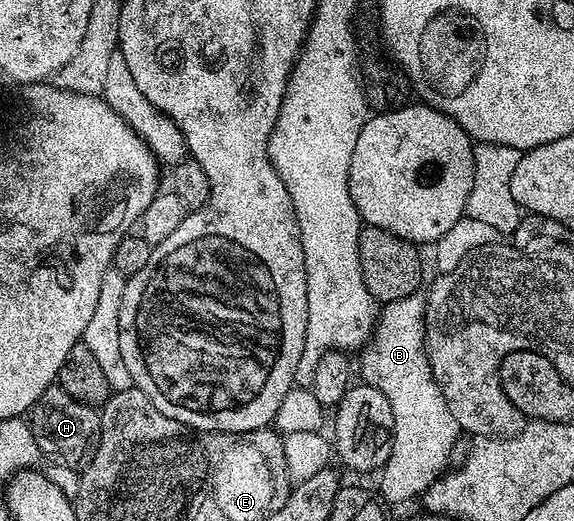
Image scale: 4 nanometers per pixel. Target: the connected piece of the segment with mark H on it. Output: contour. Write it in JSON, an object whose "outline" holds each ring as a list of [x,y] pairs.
{"outline":[[[53,385],[38,397],[27,424],[34,433],[34,441],[38,441],[41,456],[48,458],[56,453],[57,460],[65,466],[84,467],[91,462],[99,443],[100,417],[101,412],[97,408],[78,402],[66,393],[66,389]]]}

